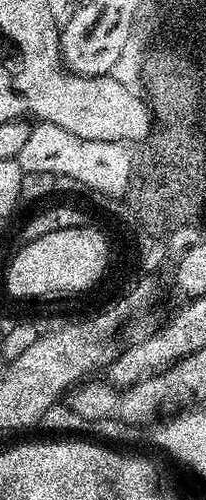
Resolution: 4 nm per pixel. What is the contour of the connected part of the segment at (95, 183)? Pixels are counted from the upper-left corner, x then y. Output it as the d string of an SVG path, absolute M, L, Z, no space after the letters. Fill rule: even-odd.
M47 121L35 124L24 147L20 147L17 160L22 172L54 172L64 179L72 178L90 188L97 194L102 190L120 191L128 178L128 152L131 148L125 142L94 141L76 135Z

